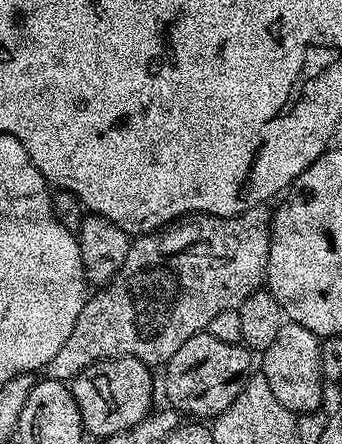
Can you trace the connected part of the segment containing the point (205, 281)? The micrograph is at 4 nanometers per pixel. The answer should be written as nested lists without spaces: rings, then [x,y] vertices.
[[[267,205],[255,206],[246,212],[235,214],[229,218],[214,216],[213,214],[189,214],[169,222],[168,225],[162,226],[158,230],[151,230],[149,234],[133,237],[126,252],[127,265],[124,265],[123,273],[120,274],[119,278],[116,278],[107,293],[94,294],[87,299],[78,316],[78,324],[74,324],[74,332],[70,332],[70,337],[66,340],[66,344],[62,344],[58,356],[54,356],[54,360],[50,360],[50,364],[46,367],[47,377],[56,382],[68,384],[71,383],[72,379],[77,378],[87,366],[93,366],[95,362],[115,360],[119,357],[137,358],[147,362],[149,367],[152,368],[156,368],[156,365],[159,367],[161,364],[168,363],[170,356],[174,356],[174,352],[178,352],[178,348],[182,348],[182,344],[186,344],[186,340],[190,340],[190,336],[207,331],[210,320],[214,320],[214,316],[218,316],[218,312],[237,309],[246,300],[246,296],[250,296],[254,291],[261,289],[268,272],[268,249],[272,235],[273,211],[268,209]]]

